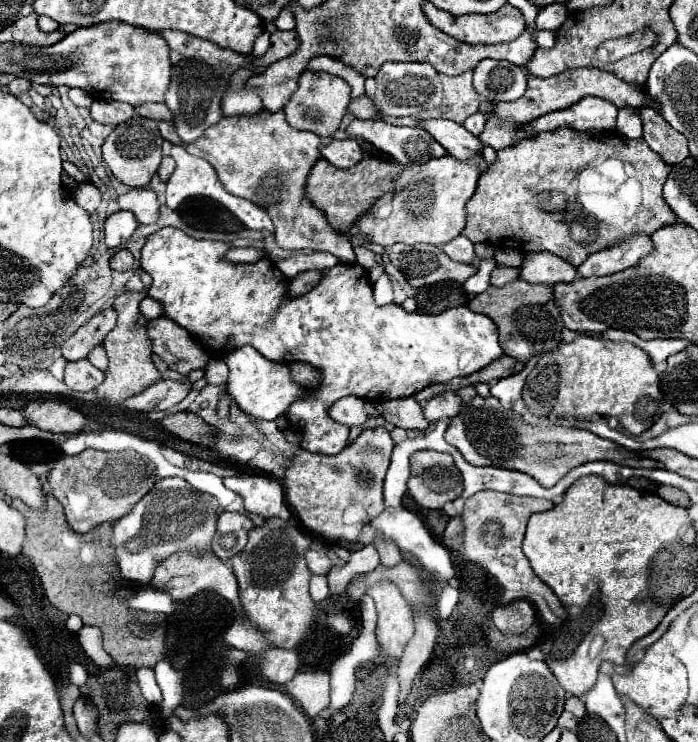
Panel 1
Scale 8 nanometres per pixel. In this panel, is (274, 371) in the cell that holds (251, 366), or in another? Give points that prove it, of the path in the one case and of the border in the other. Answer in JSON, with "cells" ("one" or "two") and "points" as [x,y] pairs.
{"cells":"one","points":[[251,377],[273,374]]}

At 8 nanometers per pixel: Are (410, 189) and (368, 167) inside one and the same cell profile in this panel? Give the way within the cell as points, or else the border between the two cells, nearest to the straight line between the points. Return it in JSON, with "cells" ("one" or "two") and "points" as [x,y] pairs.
{"cells":"two","points":[[348,233],[355,225],[355,222],[362,215],[365,215],[383,194],[392,190],[393,184]]}

